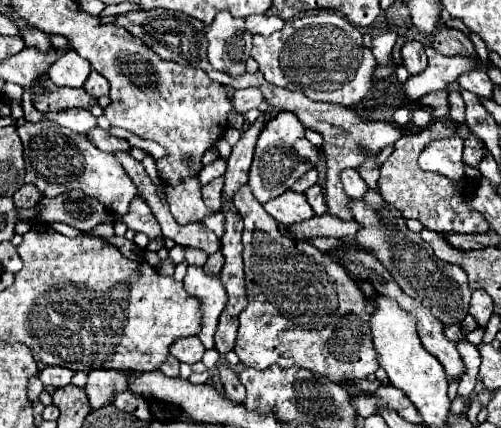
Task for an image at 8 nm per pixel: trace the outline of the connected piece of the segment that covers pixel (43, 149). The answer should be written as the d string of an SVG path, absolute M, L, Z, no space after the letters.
M24 122L18 126L18 134L24 144L26 182L36 184L44 196L60 196L78 188L84 194L98 198L110 212L126 214L126 208L138 190L114 154L98 150L84 134L64 130L56 124Z

